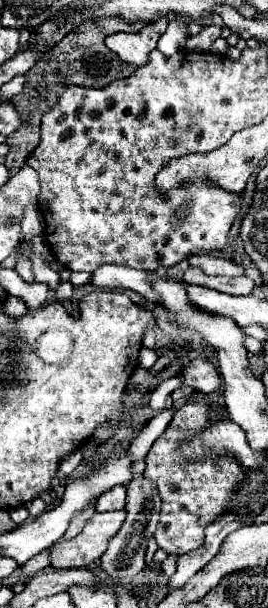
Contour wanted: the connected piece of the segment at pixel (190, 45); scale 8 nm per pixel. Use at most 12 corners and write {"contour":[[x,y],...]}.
{"contour":[[202,27],[186,41],[190,51],[210,51],[222,27]]}

